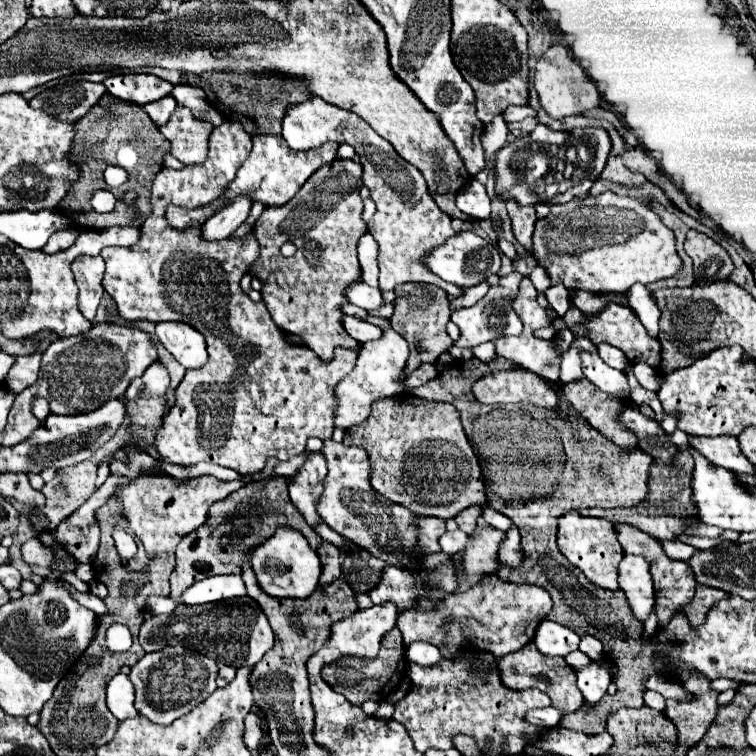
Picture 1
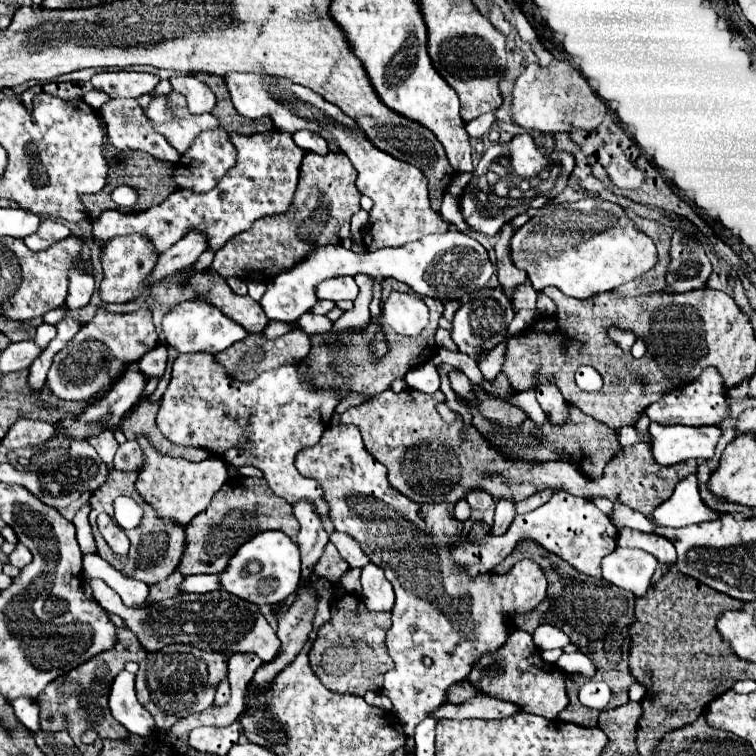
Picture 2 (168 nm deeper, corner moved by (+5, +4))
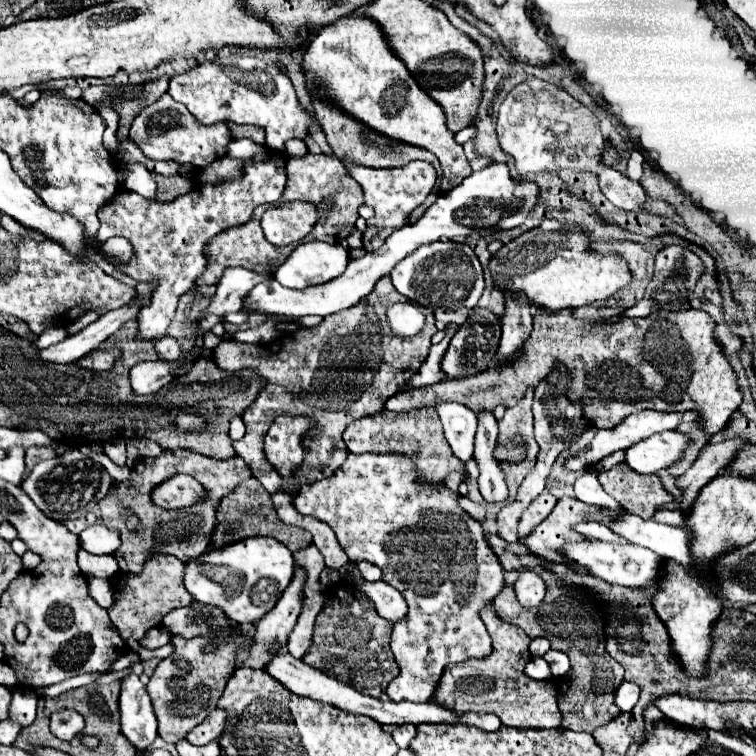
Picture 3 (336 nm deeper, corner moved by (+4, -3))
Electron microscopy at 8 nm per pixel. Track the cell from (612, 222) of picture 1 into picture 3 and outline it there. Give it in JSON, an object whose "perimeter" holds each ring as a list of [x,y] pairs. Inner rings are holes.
{"perimeter":[[[554,218],[504,244],[492,256],[490,272],[500,290],[524,292],[532,304],[544,308],[586,306],[596,300],[606,300],[634,282],[630,266],[620,254],[590,250],[590,238],[578,224]]]}

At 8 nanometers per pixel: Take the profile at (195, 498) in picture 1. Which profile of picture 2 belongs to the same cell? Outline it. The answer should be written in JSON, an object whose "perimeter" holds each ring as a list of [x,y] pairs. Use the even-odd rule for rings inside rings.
{"perimeter":[[[137,435],[137,443],[143,451],[145,461],[143,461],[143,467],[139,469],[135,487],[141,493],[141,497],[149,505],[153,505],[157,515],[163,519],[173,519],[173,521],[187,525],[197,513],[201,513],[209,507],[213,495],[227,481],[227,471],[219,457],[211,457],[211,459],[193,463],[193,461],[187,461],[181,457],[175,459],[175,457],[163,455],[149,443],[149,439],[145,435]]]}

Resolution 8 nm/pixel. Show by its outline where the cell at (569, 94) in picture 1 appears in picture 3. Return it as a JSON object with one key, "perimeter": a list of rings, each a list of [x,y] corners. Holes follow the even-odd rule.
{"perimeter":[[[538,78],[518,84],[506,96],[498,112],[496,130],[502,150],[514,156],[520,178],[544,170],[556,172],[562,168],[596,170],[600,152],[604,150],[598,118],[592,110],[572,98],[566,90]]]}

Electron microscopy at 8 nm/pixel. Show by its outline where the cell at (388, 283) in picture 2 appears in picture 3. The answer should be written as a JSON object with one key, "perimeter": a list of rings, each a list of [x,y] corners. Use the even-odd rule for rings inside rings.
{"perimeter":[[[384,276],[376,284],[376,288],[366,296],[364,302],[356,304],[352,310],[348,308],[344,312],[326,316],[320,326],[302,328],[294,334],[288,334],[288,332],[280,334],[268,344],[246,344],[246,342],[236,342],[236,340],[222,340],[214,348],[214,360],[220,368],[226,368],[230,372],[236,372],[240,368],[254,368],[260,372],[260,376],[264,376],[268,380],[268,384],[260,392],[258,400],[242,416],[242,420],[246,424],[246,436],[240,442],[234,442],[234,448],[236,448],[236,454],[246,460],[254,478],[258,478],[270,494],[276,492],[276,488],[280,488],[280,480],[278,480],[276,472],[272,472],[272,468],[268,468],[268,460],[264,460],[264,452],[260,452],[260,448],[262,448],[264,432],[266,432],[268,424],[272,424],[272,416],[304,414],[304,416],[316,418],[320,428],[316,428],[316,432],[312,432],[312,436],[308,436],[308,460],[304,460],[304,468],[300,468],[298,476],[300,476],[302,484],[318,480],[318,478],[326,478],[336,468],[340,468],[340,464],[348,456],[348,448],[342,446],[342,434],[344,434],[346,426],[350,422],[354,422],[356,418],[382,412],[386,400],[390,396],[394,396],[406,384],[406,380],[410,380],[418,372],[418,368],[426,360],[428,350],[430,350],[430,338],[436,334],[434,314],[430,310],[426,312],[426,328],[418,336],[394,342],[394,334],[386,322],[386,308],[390,304],[394,304],[394,300],[404,300],[404,298],[396,292],[396,288],[392,286],[392,280],[388,276]]]}

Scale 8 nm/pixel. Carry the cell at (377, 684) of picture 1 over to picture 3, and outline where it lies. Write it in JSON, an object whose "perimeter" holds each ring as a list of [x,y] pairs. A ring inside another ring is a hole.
{"perimeter":[[[344,582],[332,584],[328,588],[328,606],[316,620],[314,644],[304,656],[304,662],[312,664],[312,668],[324,672],[326,676],[354,686],[358,692],[370,694],[372,698],[380,698],[388,682],[398,676],[398,664],[388,646],[390,632],[392,622],[382,618],[376,612],[374,604],[364,598],[358,588]],[[346,610],[350,610],[350,620]]]}

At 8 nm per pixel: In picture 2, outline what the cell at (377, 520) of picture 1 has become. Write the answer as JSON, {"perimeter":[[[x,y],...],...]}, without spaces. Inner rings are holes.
{"perimeter":[[[355,425],[327,427],[327,433],[323,433],[319,443],[303,449],[297,455],[295,465],[303,477],[315,479],[323,487],[335,529],[357,539],[365,555],[385,571],[385,577],[395,589],[397,599],[391,611],[393,625],[387,631],[387,651],[395,661],[395,667],[385,673],[383,693],[387,693],[393,707],[397,709],[397,717],[403,725],[405,735],[413,737],[417,723],[423,721],[423,717],[427,719],[431,711],[443,705],[447,689],[465,679],[471,673],[473,663],[483,653],[497,651],[507,641],[511,629],[509,615],[527,613],[545,599],[547,591],[545,573],[535,561],[523,559],[507,575],[485,573],[479,577],[467,577],[467,573],[463,573],[463,569],[459,569],[459,565],[451,561],[451,553],[447,553],[447,545],[451,545],[455,539],[461,539],[463,533],[463,523],[455,519],[453,505],[447,503],[419,505],[409,497],[405,497],[403,493],[399,493],[397,489],[393,489],[387,481],[387,467],[381,465],[373,455],[369,455],[369,451],[363,447],[361,433]],[[423,657],[429,657],[433,661],[431,667],[425,667],[421,663]]]}

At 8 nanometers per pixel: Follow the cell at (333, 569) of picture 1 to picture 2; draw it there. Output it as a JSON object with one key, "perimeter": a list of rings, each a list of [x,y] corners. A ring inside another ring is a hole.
{"perimeter":[[[309,583],[297,591],[297,599],[293,601],[293,605],[279,615],[277,637],[281,639],[281,651],[275,661],[265,663],[257,669],[253,677],[255,687],[267,685],[285,665],[295,659],[295,655],[307,643],[307,633],[311,631],[311,621],[316,609],[317,599],[313,593],[313,585]]]}

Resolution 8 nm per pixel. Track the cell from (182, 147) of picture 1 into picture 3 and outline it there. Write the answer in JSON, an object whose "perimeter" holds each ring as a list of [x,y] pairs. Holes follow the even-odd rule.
{"perimeter":[[[164,94],[154,104],[146,106],[132,122],[130,128],[132,140],[140,146],[140,150],[152,160],[180,160],[182,164],[192,164],[196,168],[204,168],[214,160],[226,154],[226,146],[232,140],[230,130],[224,122],[216,122],[212,126],[200,124],[184,104],[176,102],[170,94]]]}

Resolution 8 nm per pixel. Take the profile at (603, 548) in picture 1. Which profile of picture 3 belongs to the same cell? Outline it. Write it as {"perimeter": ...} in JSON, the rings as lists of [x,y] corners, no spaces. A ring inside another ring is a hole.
{"perimeter":[[[564,496],[564,498],[560,498],[560,500],[556,502],[554,510],[552,510],[552,512],[544,518],[544,522],[540,522],[540,524],[538,524],[538,526],[536,526],[536,528],[534,528],[534,530],[526,536],[526,538],[522,538],[522,540],[520,540],[520,544],[522,544],[522,546],[526,546],[530,554],[534,554],[534,556],[538,556],[538,558],[544,558],[546,562],[562,564],[562,566],[566,566],[566,568],[570,568],[572,572],[578,572],[578,574],[590,574],[590,572],[588,572],[588,568],[584,568],[584,566],[576,564],[574,560],[566,558],[560,550],[562,550],[562,546],[564,546],[564,544],[584,542],[584,540],[586,540],[586,536],[584,536],[584,534],[580,534],[580,532],[576,532],[576,530],[574,530],[574,526],[576,526],[576,524],[580,524],[580,522],[588,522],[588,520],[586,520],[586,516],[596,514],[596,512],[600,512],[600,506],[586,504],[586,502],[576,500],[576,498]]]}

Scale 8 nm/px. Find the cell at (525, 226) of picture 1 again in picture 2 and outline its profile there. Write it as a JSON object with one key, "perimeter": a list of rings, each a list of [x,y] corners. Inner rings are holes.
{"perimeter":[[[505,225],[499,233],[499,241],[495,245],[495,257],[497,257],[497,279],[499,279],[499,285],[503,289],[503,293],[507,293],[507,297],[513,299],[515,295],[515,289],[523,283],[527,283],[527,275],[523,271],[519,271],[513,261],[509,259],[509,239],[513,237],[515,229],[511,225]]]}

